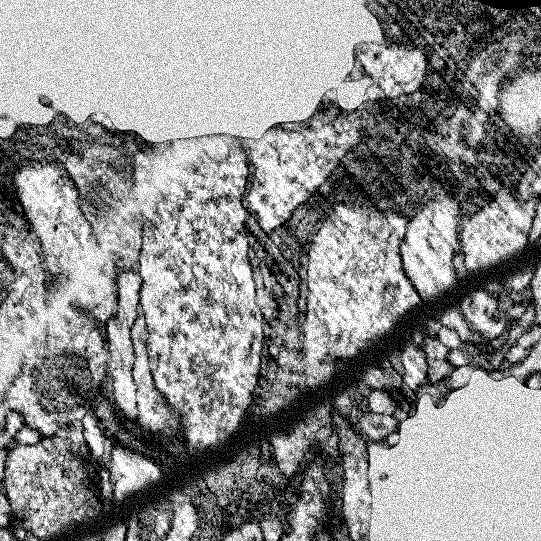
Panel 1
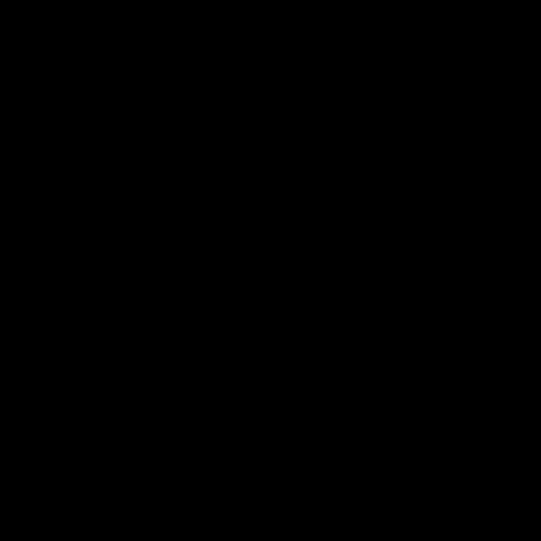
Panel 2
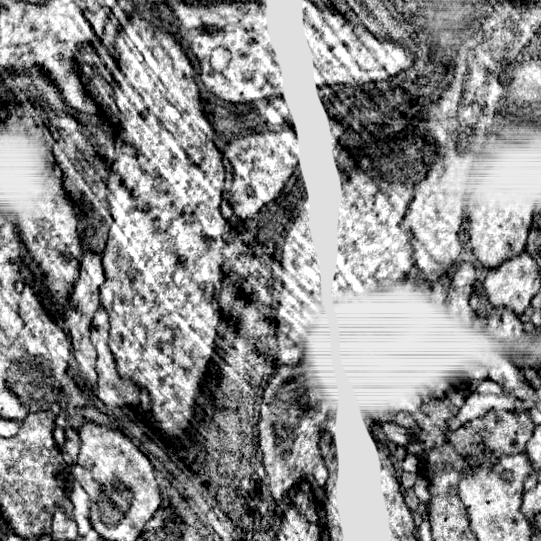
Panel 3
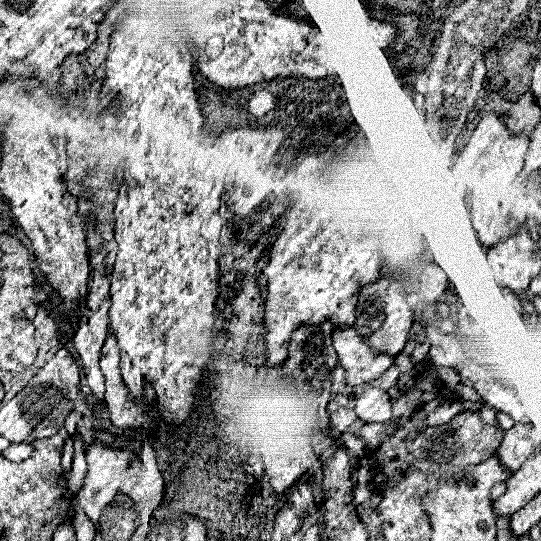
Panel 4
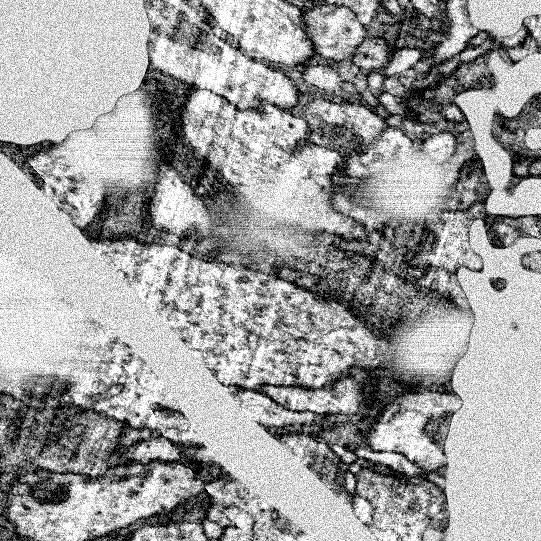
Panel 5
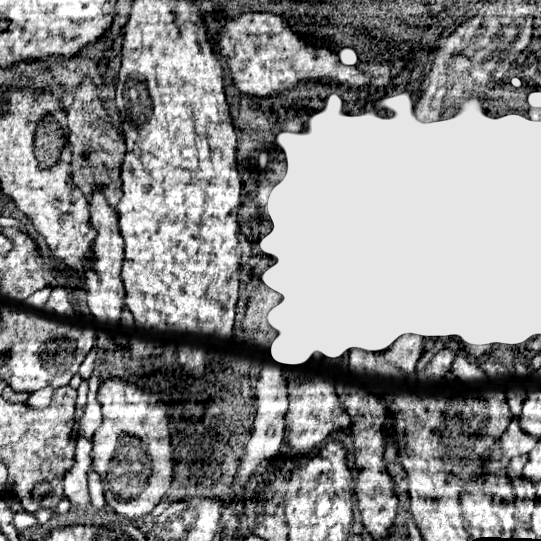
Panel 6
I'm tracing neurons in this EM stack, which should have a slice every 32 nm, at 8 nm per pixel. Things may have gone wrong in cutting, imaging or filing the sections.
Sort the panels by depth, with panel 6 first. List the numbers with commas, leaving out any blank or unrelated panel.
6, 5, 4, 3, 1

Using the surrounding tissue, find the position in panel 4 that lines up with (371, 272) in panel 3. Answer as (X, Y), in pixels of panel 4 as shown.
(342, 280)

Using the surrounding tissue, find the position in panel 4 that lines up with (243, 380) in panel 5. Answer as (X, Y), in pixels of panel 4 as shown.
(116, 307)

